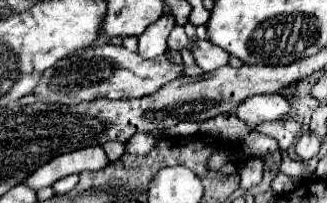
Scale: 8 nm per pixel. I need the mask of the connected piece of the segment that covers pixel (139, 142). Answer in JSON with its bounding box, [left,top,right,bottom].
[125,132,163,154]

